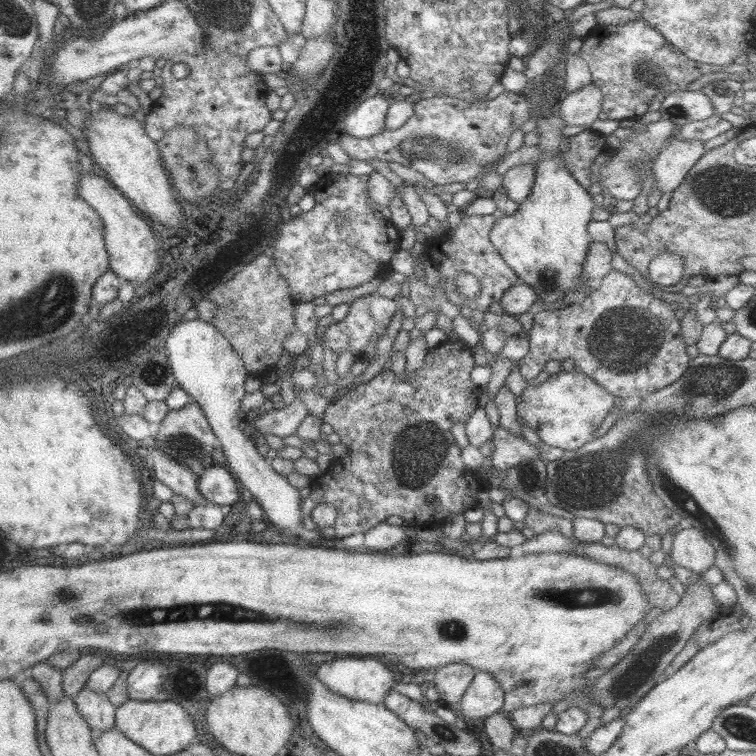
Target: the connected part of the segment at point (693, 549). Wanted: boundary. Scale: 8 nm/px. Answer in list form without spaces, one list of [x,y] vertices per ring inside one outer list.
[[[686,525],[674,535],[668,558],[701,575],[715,563],[715,548],[701,530]]]

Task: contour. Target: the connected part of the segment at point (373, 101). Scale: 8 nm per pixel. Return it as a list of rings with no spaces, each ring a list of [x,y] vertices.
[[[383,93],[367,94],[344,119],[344,134],[356,138],[368,138],[386,130],[384,121],[390,105],[390,97]]]

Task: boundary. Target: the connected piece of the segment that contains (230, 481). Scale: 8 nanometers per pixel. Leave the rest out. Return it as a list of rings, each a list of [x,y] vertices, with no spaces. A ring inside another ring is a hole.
[[[214,464],[198,477],[198,491],[205,502],[220,506],[232,505],[240,500],[238,484],[232,474],[226,468]]]

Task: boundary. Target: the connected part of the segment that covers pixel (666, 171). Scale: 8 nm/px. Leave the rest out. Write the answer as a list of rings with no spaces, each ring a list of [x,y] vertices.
[[[671,138],[658,156],[655,156],[652,163],[654,188],[662,193],[662,202],[658,204],[658,210],[664,211],[672,192],[680,187],[689,170],[706,151],[702,140]]]

